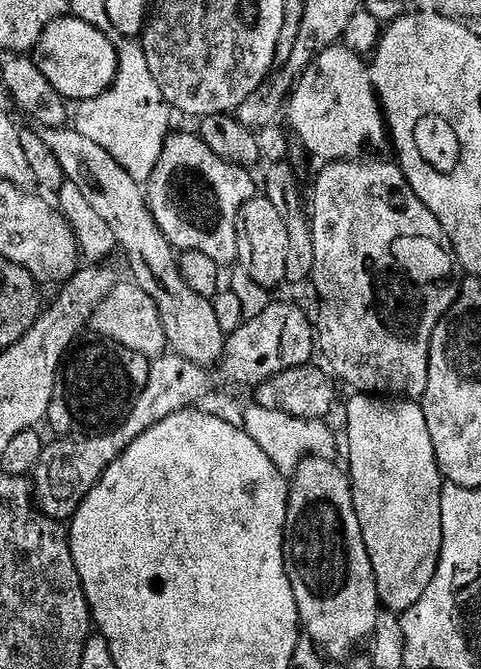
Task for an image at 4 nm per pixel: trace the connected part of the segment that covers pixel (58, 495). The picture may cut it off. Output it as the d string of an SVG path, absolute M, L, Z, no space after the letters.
M175 354L155 357L148 369L146 390L142 390L142 398L138 398L134 410L130 410L130 418L107 432L53 439L53 444L51 441L45 447L34 473L34 495L40 511L61 522L71 521L90 490L98 486L102 474L106 474L108 467L130 445L138 442L146 430L158 426L158 422L166 422L166 418L174 414L189 411L209 395L208 374L207 367Z

